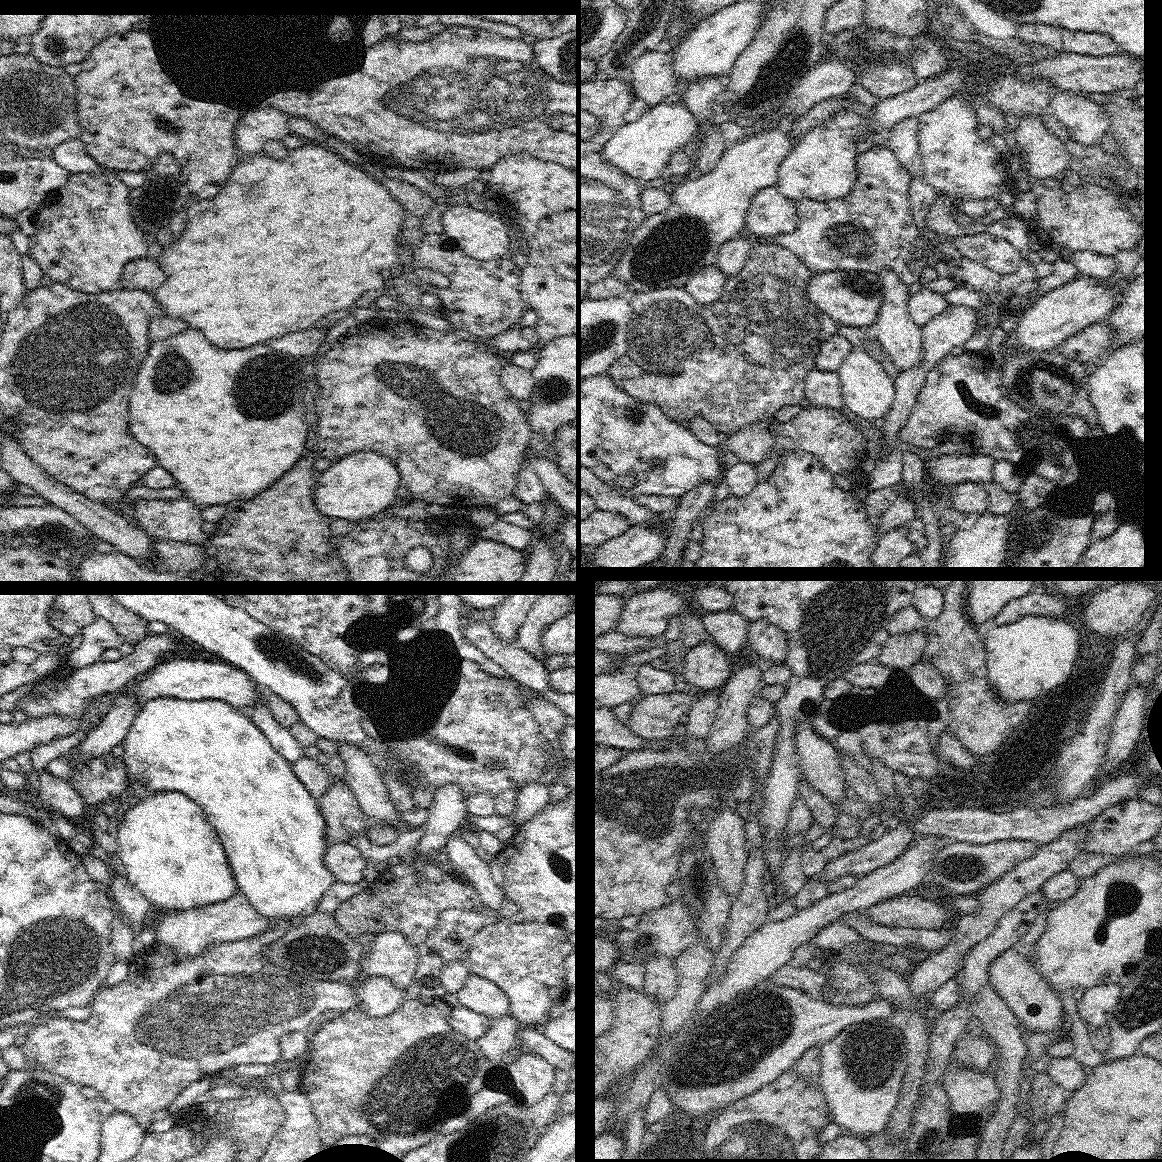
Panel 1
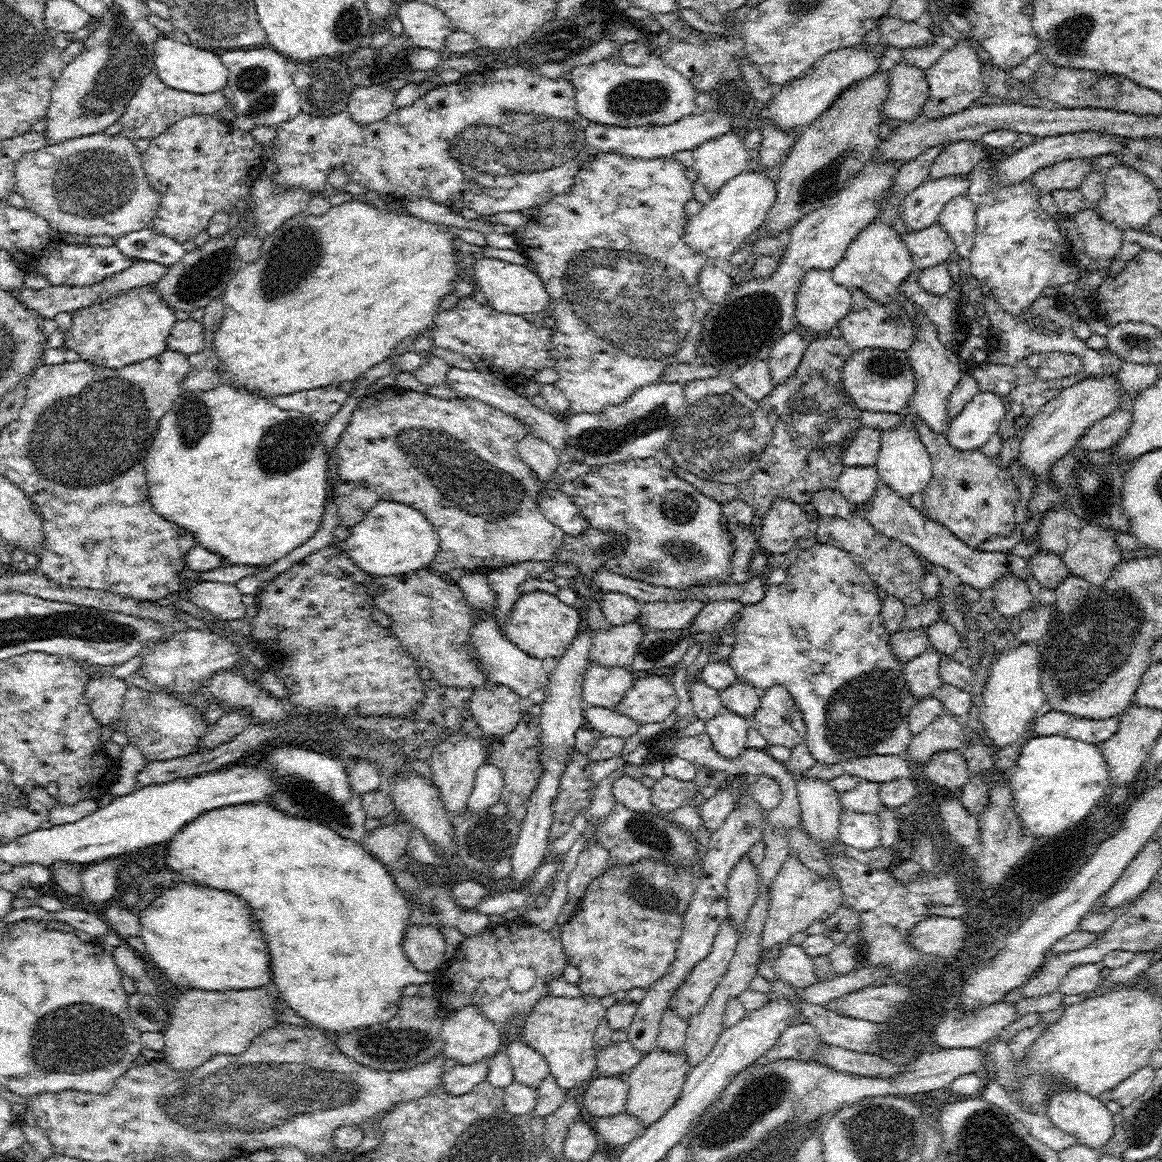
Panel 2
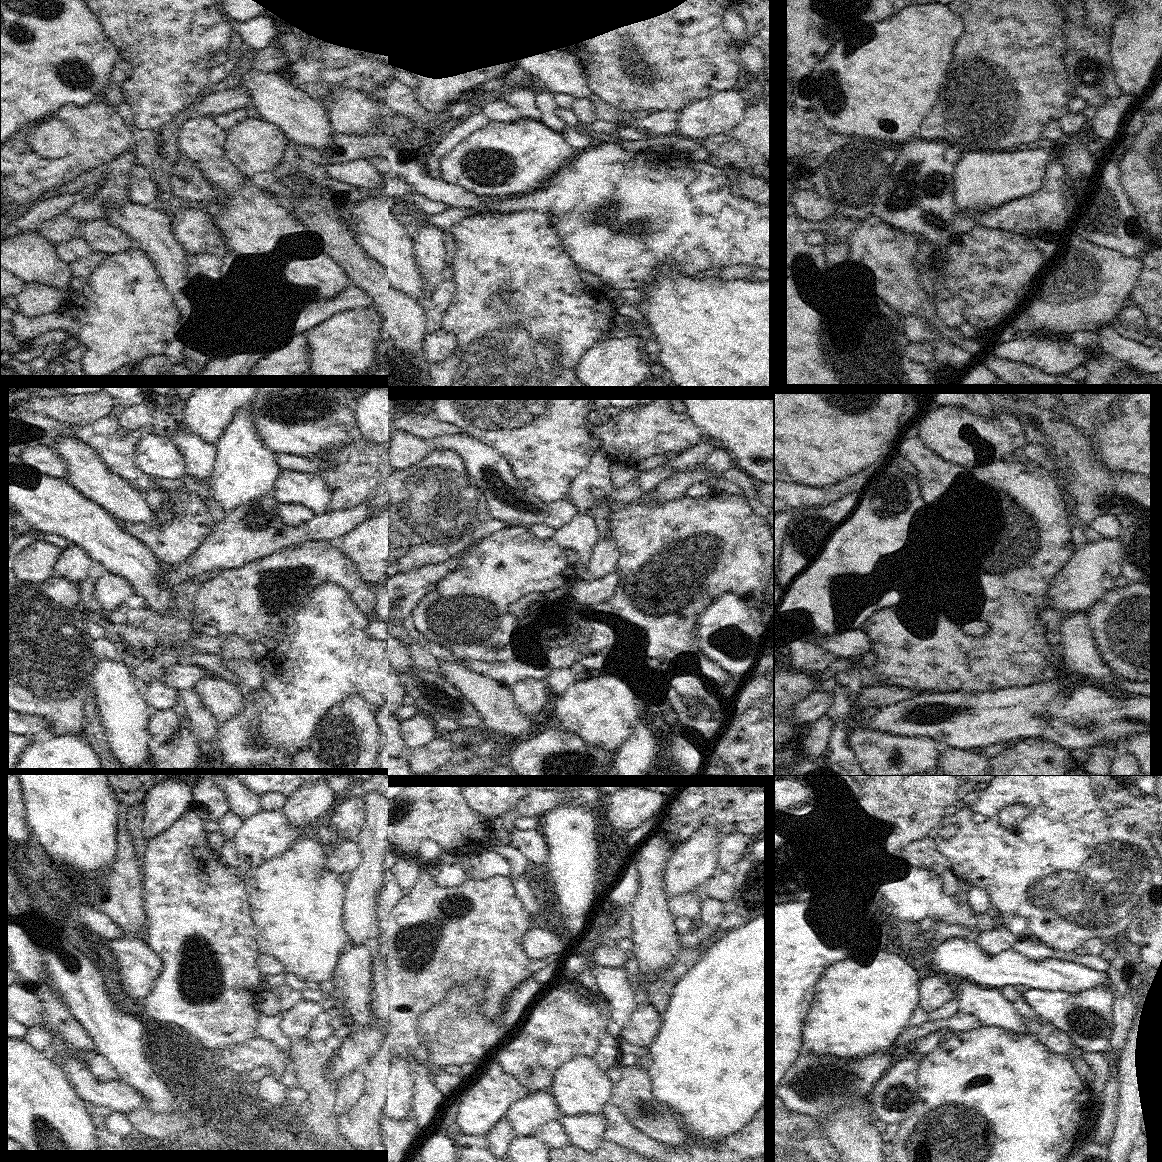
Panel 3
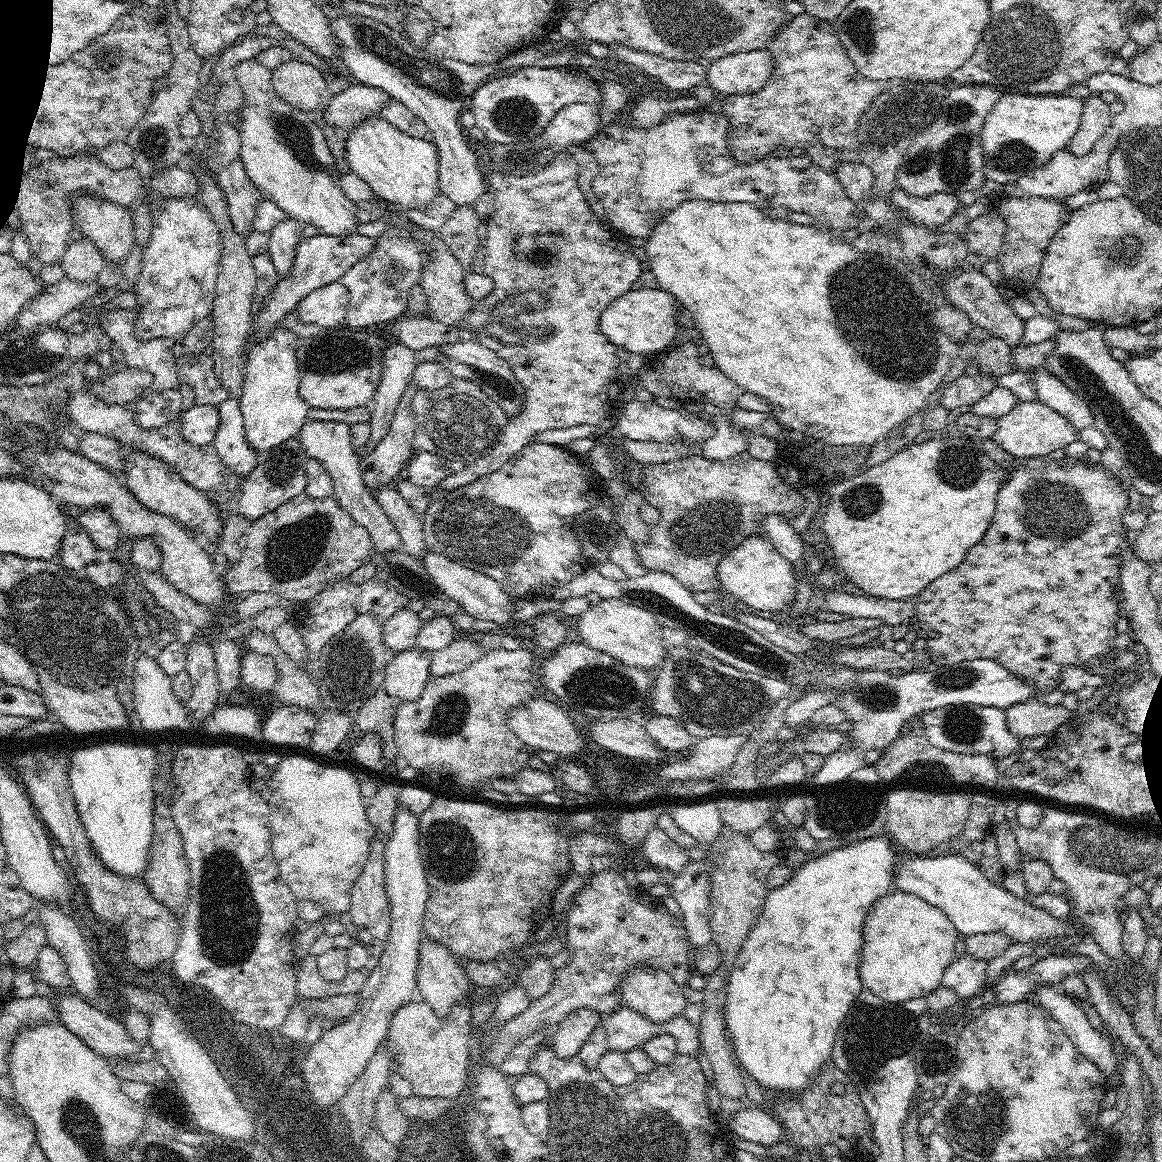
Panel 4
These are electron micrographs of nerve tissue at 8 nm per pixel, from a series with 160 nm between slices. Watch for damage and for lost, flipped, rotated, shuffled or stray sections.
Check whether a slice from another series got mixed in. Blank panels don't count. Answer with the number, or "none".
none

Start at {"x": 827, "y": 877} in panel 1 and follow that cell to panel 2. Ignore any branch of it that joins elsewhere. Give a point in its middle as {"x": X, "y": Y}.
{"x": 938, "y": 936}

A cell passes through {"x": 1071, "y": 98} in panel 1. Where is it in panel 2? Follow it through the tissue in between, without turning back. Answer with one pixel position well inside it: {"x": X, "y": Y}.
{"x": 1131, "y": 201}

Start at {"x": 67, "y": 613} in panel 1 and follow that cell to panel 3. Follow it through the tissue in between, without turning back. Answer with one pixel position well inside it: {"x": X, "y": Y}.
{"x": 964, "y": 768}

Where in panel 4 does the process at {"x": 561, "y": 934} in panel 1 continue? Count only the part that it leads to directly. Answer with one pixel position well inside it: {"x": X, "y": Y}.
{"x": 576, "y": 1028}

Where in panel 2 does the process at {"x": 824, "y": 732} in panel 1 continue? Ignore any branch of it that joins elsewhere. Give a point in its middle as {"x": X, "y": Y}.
{"x": 864, "y": 800}

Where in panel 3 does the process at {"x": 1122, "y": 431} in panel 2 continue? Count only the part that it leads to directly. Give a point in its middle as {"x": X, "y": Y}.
{"x": 40, "y": 458}

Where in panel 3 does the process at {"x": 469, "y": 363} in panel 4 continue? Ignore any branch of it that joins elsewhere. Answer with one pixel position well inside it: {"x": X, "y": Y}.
{"x": 505, "y": 500}

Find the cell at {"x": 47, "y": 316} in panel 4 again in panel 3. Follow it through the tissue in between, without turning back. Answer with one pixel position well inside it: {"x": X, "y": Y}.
{"x": 123, "y": 314}

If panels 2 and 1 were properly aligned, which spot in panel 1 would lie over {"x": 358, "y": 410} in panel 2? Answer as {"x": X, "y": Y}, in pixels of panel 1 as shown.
{"x": 343, "y": 348}

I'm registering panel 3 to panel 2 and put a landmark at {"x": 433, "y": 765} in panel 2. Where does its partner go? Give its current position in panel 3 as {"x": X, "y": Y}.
{"x": 669, "y": 850}

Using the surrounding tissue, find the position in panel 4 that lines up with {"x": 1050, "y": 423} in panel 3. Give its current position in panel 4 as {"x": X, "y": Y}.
{"x": 1128, "y": 406}

